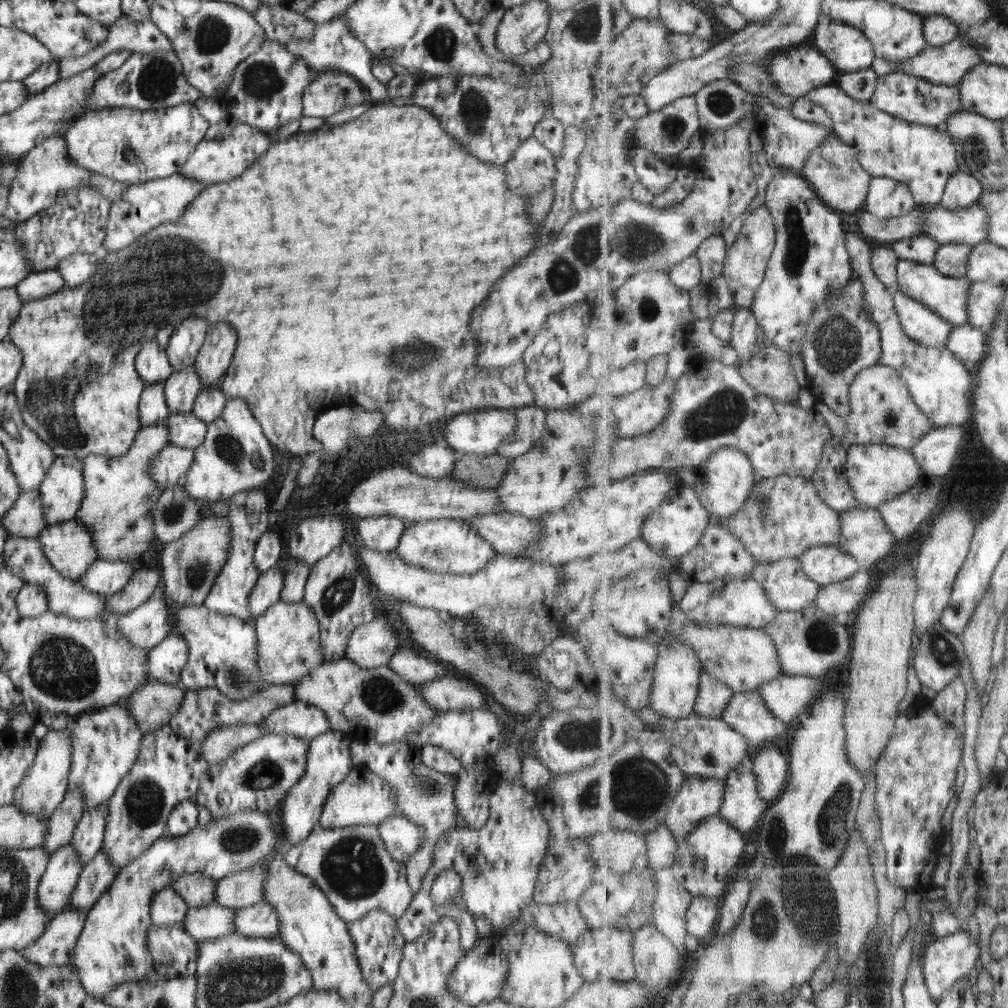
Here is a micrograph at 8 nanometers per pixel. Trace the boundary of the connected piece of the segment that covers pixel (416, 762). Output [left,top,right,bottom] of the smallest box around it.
[382,744,462,894]

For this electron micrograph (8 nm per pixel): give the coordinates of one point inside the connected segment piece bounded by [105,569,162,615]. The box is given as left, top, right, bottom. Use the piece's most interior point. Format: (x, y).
(141, 586)

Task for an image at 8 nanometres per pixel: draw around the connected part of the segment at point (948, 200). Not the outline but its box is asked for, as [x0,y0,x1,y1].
[941,170,987,209]

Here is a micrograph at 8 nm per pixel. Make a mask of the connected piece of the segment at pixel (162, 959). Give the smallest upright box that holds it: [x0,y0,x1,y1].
[147,924,199,978]

